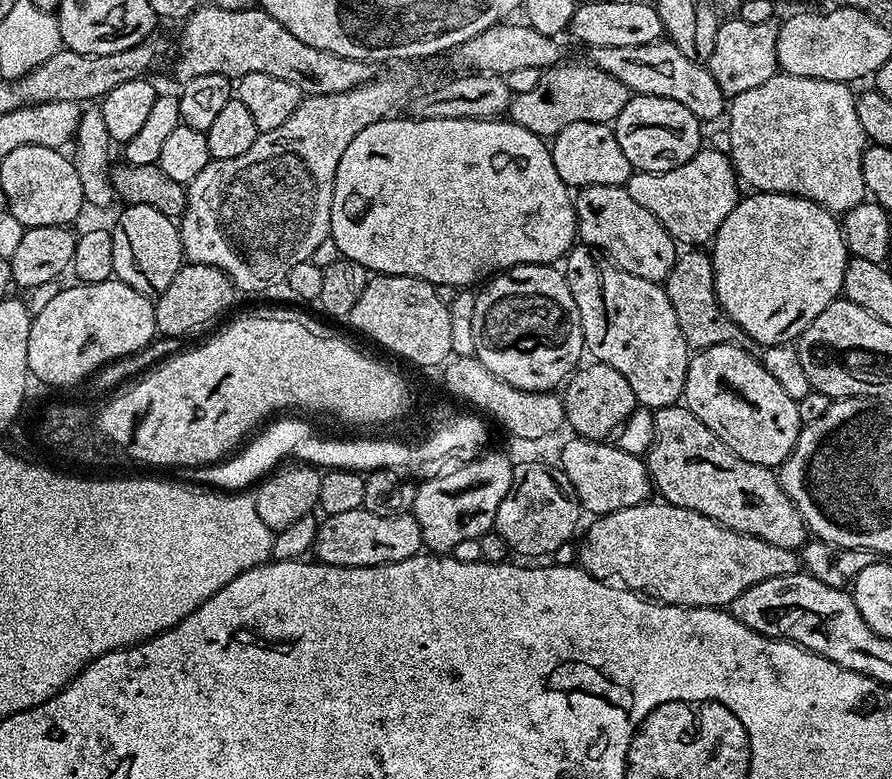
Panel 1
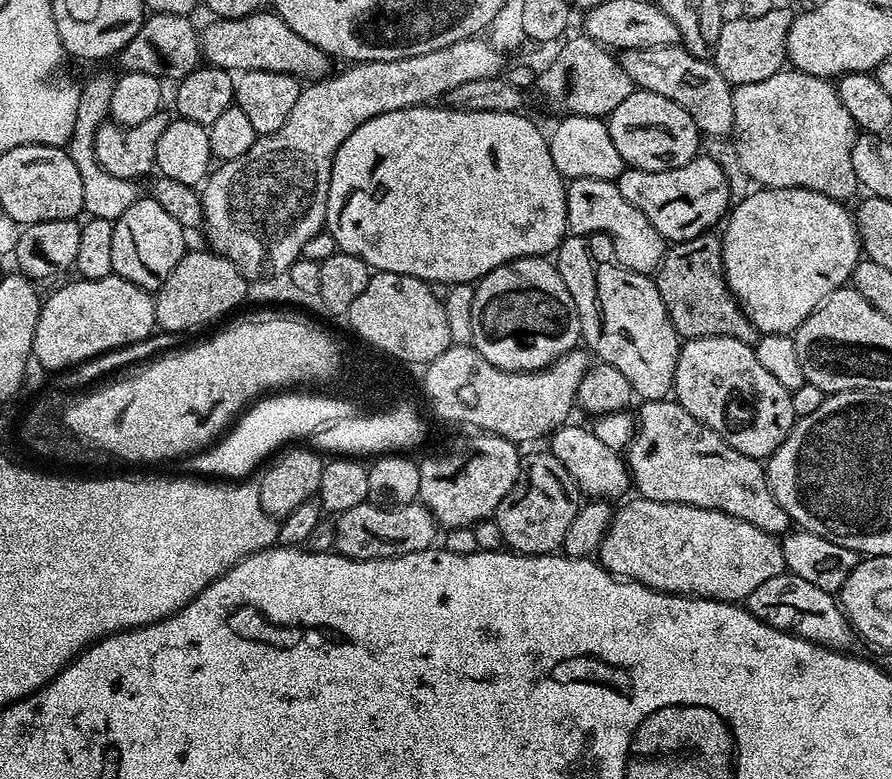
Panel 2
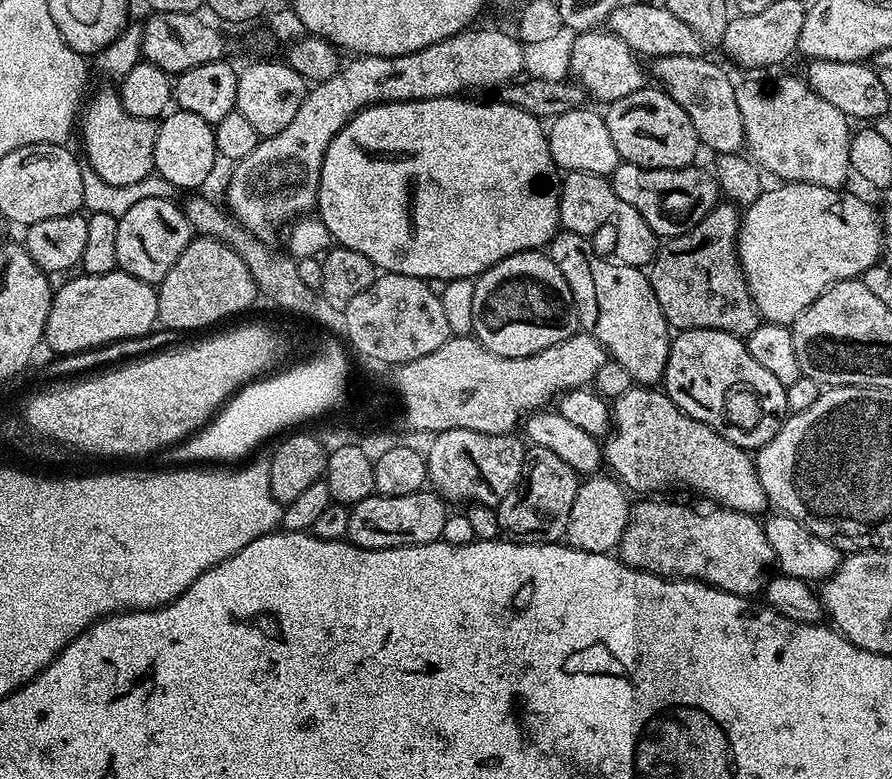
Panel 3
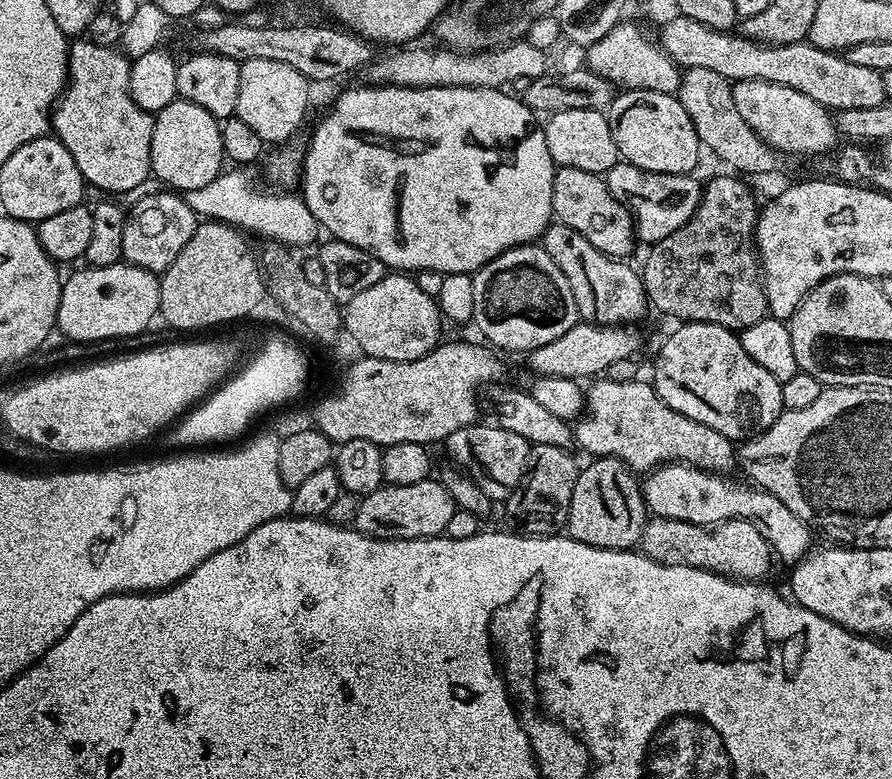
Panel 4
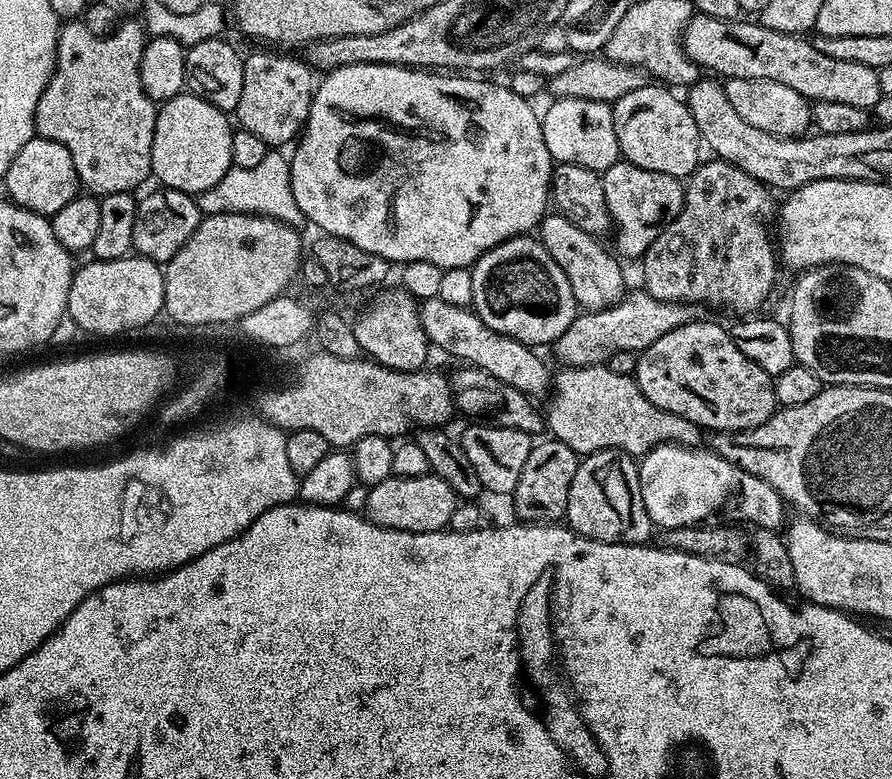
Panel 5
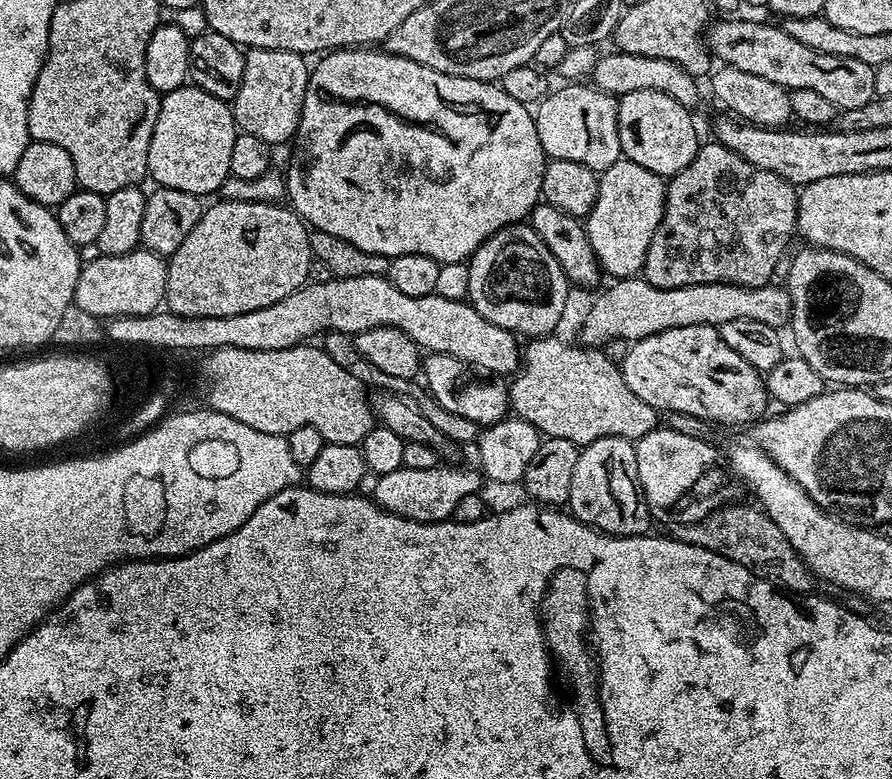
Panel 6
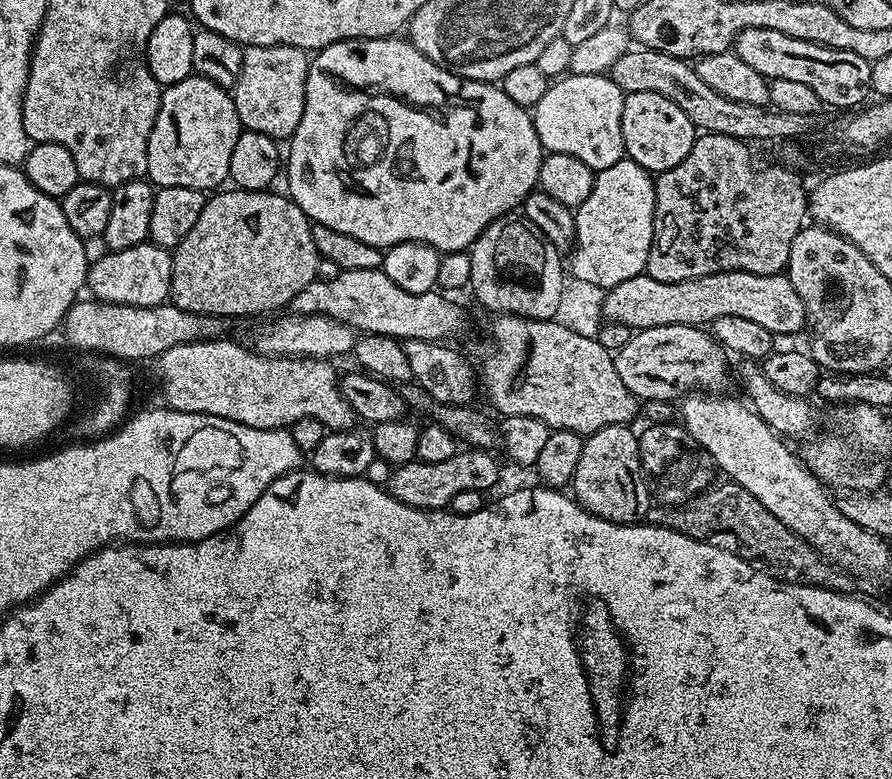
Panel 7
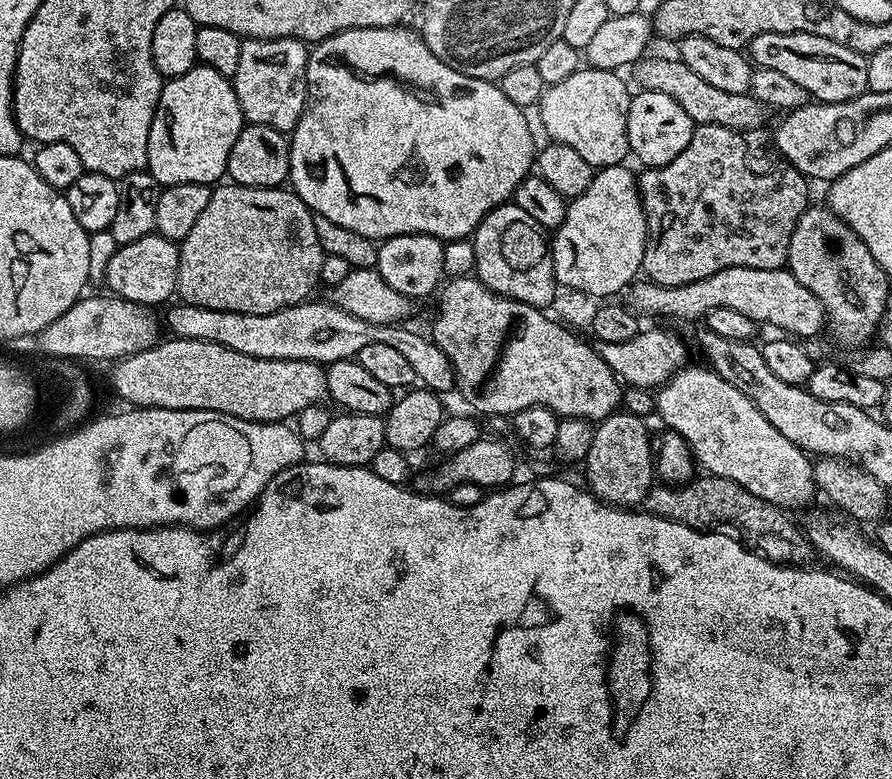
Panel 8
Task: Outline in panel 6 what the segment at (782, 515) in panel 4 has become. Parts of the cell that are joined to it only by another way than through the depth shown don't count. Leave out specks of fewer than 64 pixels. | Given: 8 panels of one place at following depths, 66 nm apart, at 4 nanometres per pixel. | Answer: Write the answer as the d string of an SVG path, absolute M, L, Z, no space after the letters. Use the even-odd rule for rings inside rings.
M658 426L650 430L650 434L641 436L635 441L636 457L638 458L638 482L644 491L644 497L648 508L652 512L653 521L665 520L668 524L679 525L680 520L680 499L683 496L696 496L700 488L704 492L712 492L716 484L710 477L704 476L707 472L716 472L720 468L720 452L703 436L691 436L690 434L678 434L678 430L667 426Z

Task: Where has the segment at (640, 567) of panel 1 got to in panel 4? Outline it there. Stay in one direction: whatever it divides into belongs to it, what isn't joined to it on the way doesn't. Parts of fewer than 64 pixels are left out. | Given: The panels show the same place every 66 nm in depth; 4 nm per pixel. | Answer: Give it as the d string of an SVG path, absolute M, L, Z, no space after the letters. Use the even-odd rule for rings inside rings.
M652 516L640 535L639 551L663 564L694 566L733 580L760 582L772 568L772 547L745 520L723 520L717 524L695 524L674 518Z

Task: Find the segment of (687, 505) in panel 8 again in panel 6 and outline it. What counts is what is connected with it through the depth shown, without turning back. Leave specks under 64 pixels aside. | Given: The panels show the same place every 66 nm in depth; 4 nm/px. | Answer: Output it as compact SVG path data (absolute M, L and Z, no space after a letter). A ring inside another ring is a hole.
M728 504L717 512L701 518L697 524L685 523L678 538L687 544L697 544L712 552L722 554L727 560L746 566L758 578L790 594L808 594L816 586L816 579L805 566L804 560L788 543L786 536L769 518L767 512L748 504Z

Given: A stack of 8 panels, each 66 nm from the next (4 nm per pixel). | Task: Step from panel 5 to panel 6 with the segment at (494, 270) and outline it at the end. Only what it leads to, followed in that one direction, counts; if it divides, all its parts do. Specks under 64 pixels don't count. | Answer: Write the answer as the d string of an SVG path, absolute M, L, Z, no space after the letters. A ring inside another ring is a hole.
M531 223L511 224L498 230L486 242L482 242L482 246L470 257L467 265L470 270L468 300L478 310L478 314L486 318L486 322L494 322L494 326L502 326L520 338L539 338L557 331L556 327L564 316L564 307L568 304L570 281L564 275L562 266L558 266L554 254L546 250L546 242L538 238Z

